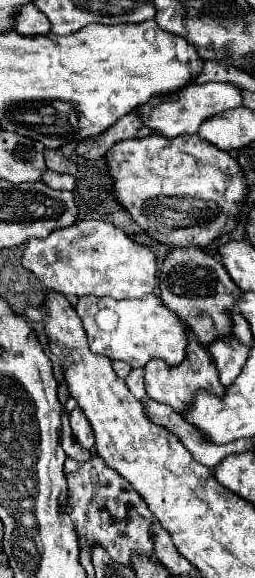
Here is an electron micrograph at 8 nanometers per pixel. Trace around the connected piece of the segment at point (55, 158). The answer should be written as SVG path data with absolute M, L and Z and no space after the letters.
M46 148L46 166L48 170L60 172L60 174L76 174L76 164L66 160L60 150L48 150Z

